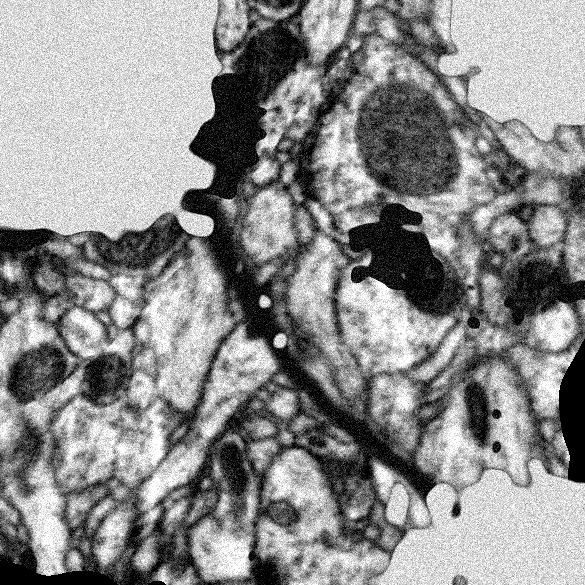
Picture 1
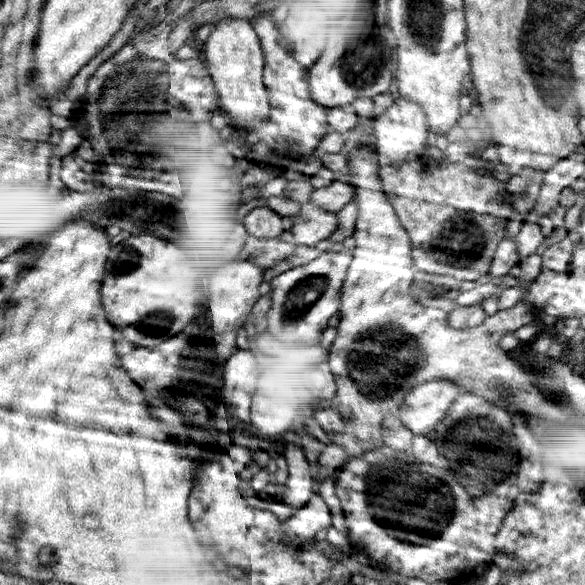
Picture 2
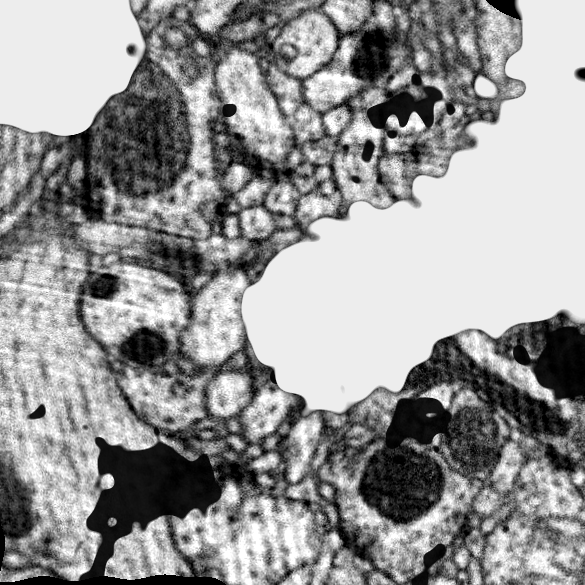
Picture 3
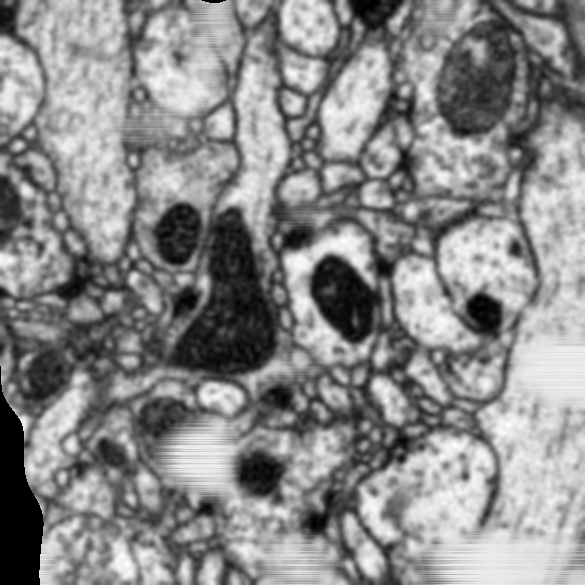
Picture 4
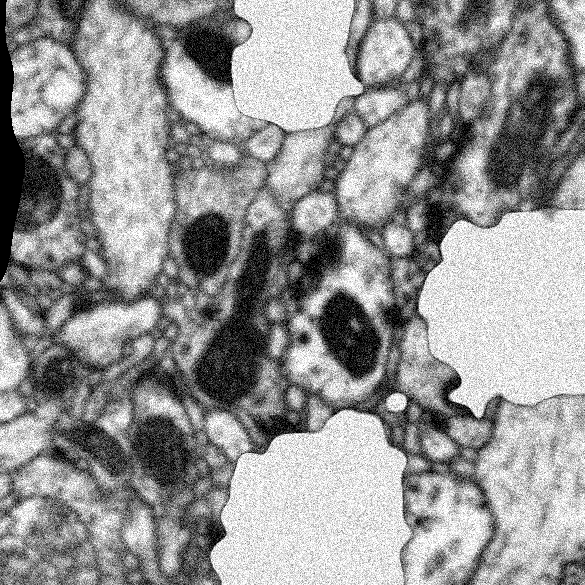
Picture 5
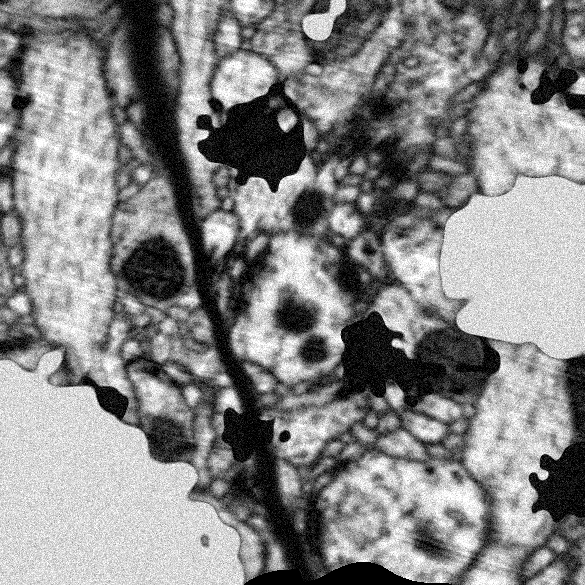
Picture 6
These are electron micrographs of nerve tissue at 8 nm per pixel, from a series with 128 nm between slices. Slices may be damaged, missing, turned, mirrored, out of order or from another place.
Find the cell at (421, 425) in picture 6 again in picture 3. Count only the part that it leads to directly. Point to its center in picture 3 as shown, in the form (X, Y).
(226, 395)

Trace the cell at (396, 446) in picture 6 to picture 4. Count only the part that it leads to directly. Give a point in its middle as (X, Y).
(395, 409)

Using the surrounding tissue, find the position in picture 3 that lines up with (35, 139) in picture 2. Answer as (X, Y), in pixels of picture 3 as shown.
(31, 149)

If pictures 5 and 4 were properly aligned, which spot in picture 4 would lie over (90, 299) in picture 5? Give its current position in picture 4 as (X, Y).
(64, 308)

